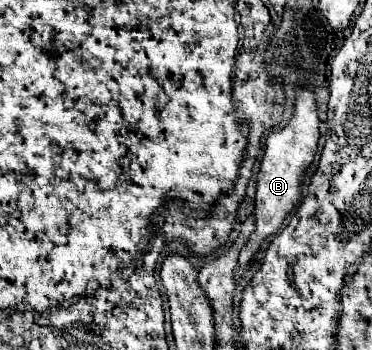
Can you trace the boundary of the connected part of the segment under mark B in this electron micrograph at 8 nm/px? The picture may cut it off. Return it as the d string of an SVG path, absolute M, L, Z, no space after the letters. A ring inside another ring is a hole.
M299 90L295 100L295 114L289 120L289 124L281 130L273 130L267 136L263 158L259 164L257 174L257 194L255 194L255 232L249 236L249 240L243 244L239 254L239 268L251 262L253 254L261 248L263 240L279 230L289 210L293 210L299 204L301 198L301 176L313 162L315 150L319 140L319 116L313 92Z

